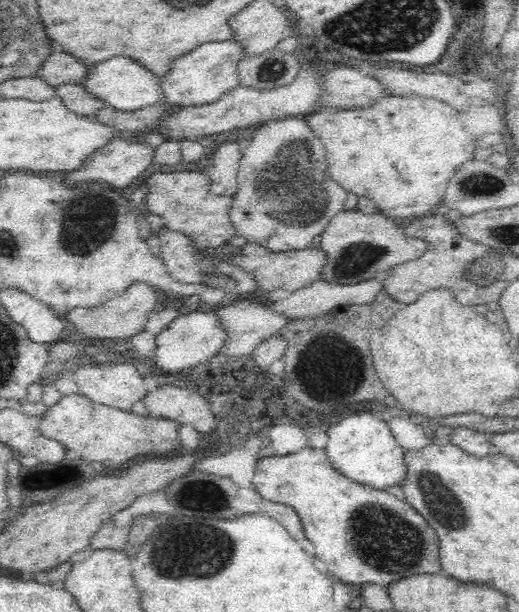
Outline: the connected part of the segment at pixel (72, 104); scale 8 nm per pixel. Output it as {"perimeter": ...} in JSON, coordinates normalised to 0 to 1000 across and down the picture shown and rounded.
{"perimeter":[[[116,137],[106,142],[110,155],[121,162],[125,175],[148,188],[179,190],[200,175],[200,167],[171,152],[160,137]]]}

